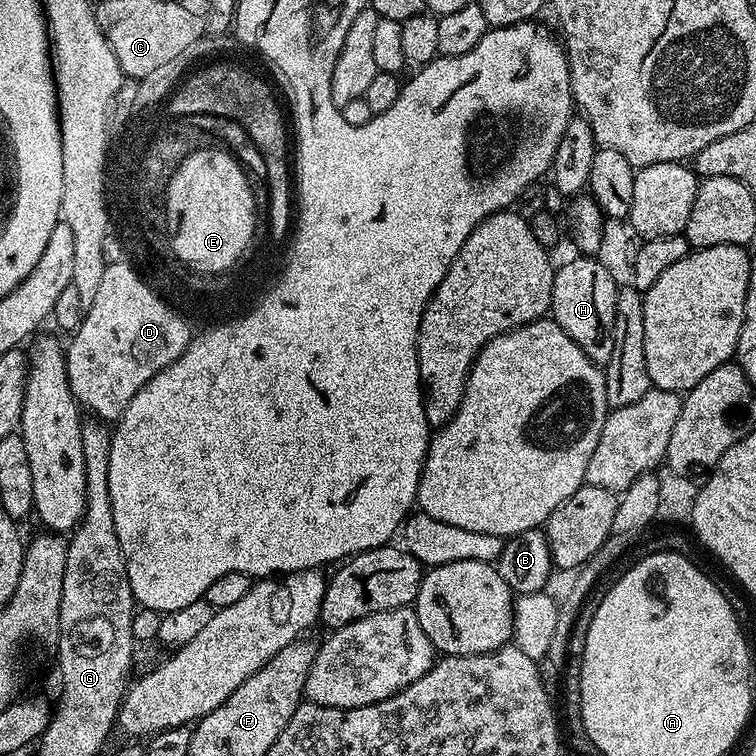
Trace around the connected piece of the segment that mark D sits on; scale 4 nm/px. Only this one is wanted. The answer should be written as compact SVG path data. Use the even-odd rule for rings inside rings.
M109 263L98 285L98 294L84 313L84 321L71 333L72 341L66 344L73 400L81 409L89 408L97 421L119 420L134 394L154 374L173 364L192 341L193 329L188 329L183 319L131 263Z

